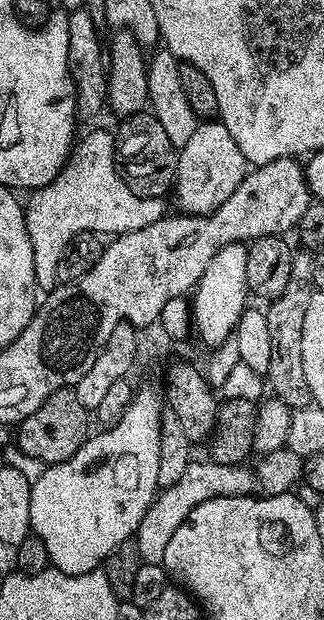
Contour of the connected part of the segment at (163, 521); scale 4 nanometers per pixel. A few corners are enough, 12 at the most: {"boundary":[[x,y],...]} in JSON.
{"boundary":[[196,459],[139,523],[144,564],[162,564],[201,502],[256,491],[243,464]]}

